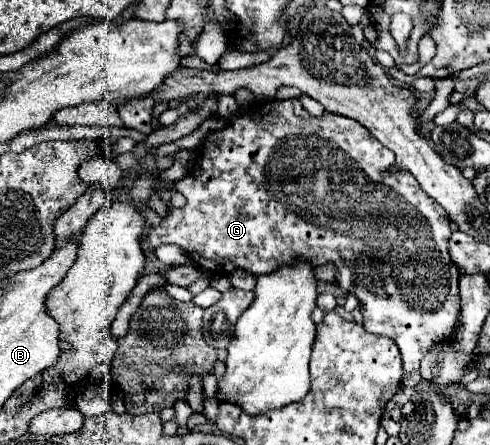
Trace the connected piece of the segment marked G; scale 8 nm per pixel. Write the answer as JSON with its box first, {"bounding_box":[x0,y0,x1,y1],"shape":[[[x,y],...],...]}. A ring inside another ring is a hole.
{"bounding_box":[146,98,460,372],"shape":[[[298,98],[290,100],[270,100],[262,102],[262,106],[254,106],[246,114],[238,116],[234,122],[230,122],[226,128],[208,132],[200,146],[200,160],[192,172],[188,172],[182,180],[174,182],[176,192],[180,192],[186,198],[184,208],[168,208],[168,214],[162,218],[160,226],[150,228],[146,234],[146,240],[152,248],[158,248],[160,244],[176,244],[180,246],[188,258],[194,262],[194,266],[208,270],[212,276],[230,276],[234,270],[246,270],[254,276],[270,274],[278,270],[280,266],[292,264],[292,260],[304,260],[308,264],[334,264],[338,266],[338,280],[336,284],[346,290],[348,294],[358,296],[358,302],[362,304],[362,324],[366,332],[388,336],[396,342],[402,354],[404,372],[414,372],[420,368],[420,360],[426,356],[426,352],[438,344],[448,340],[456,328],[458,328],[458,316],[460,316],[460,300],[458,300],[458,270],[448,254],[448,240],[450,240],[450,218],[446,216],[446,210],[442,210],[426,192],[422,192],[420,184],[410,172],[396,170],[390,176],[382,178],[382,172],[388,172],[394,164],[394,152],[390,152],[384,144],[380,144],[362,124],[354,122],[352,118],[324,112],[322,116],[312,116],[306,112],[306,108],[300,104]]]}

